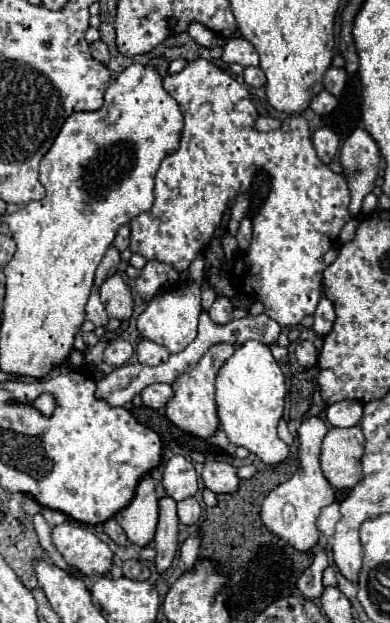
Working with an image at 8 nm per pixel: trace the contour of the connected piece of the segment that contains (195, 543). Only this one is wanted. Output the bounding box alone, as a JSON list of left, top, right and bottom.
[180,532,202,570]

